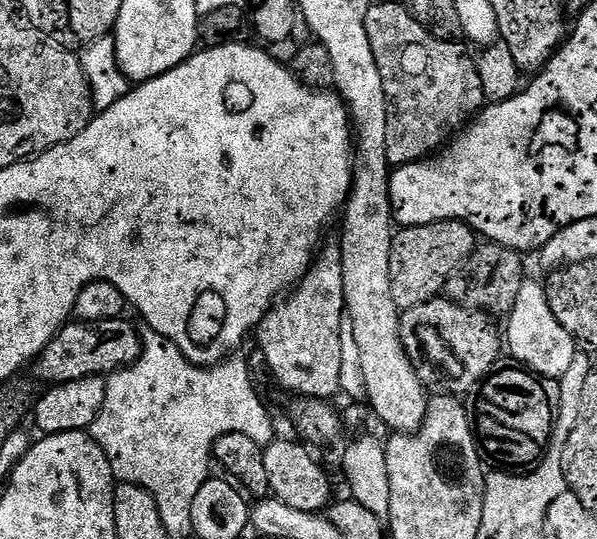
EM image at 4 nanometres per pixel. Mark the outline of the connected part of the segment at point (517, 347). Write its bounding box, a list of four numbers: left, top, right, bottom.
[506,281,578,380]

